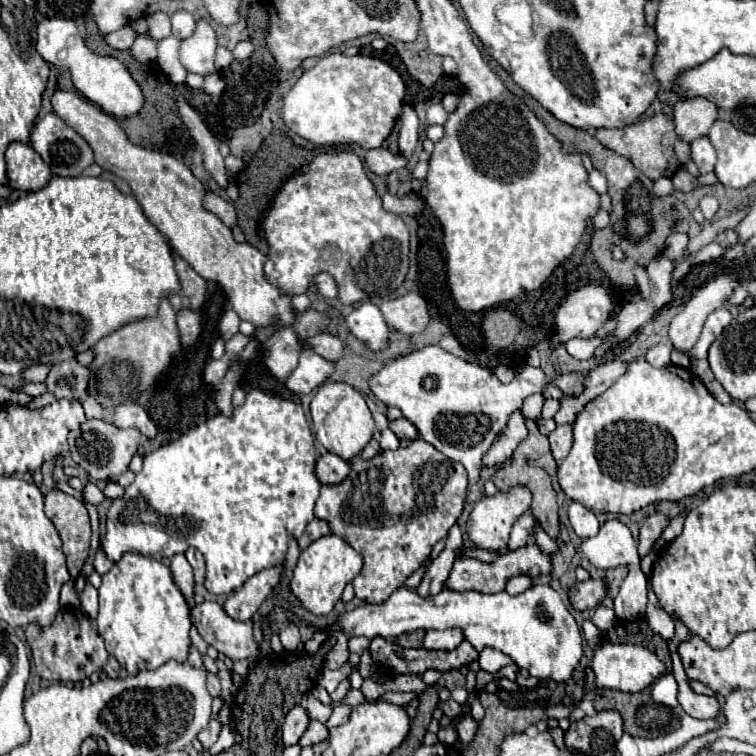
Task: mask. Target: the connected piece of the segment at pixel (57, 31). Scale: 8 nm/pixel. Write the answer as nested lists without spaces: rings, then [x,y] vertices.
[[[65,17],[41,19],[37,23],[35,49],[47,63],[55,67],[67,67],[71,71],[75,89],[83,93],[91,103],[99,105],[105,113],[125,119],[135,115],[143,107],[143,93],[137,81],[131,77],[131,73],[115,57],[101,57],[95,55],[91,49],[87,49],[73,19],[65,19]]]

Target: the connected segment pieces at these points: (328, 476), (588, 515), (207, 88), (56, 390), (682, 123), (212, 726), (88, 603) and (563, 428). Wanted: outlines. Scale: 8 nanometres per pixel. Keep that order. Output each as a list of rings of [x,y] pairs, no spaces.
[[[325,453],[317,459],[317,467],[315,467],[315,473],[319,477],[321,483],[327,483],[327,485],[335,485],[335,483],[341,483],[351,471],[351,465],[341,459],[339,455],[333,455],[333,453]]]
[[[573,501],[569,505],[569,519],[571,519],[571,525],[573,525],[575,533],[581,539],[595,537],[597,531],[599,531],[599,521],[597,521],[595,513],[591,509],[587,509],[585,505],[577,503],[577,501]]]
[[[211,73],[211,75],[205,77],[205,85],[203,85],[205,93],[209,93],[209,95],[221,95],[223,87],[225,87],[225,81],[223,81],[223,77],[219,73]]]
[[[75,357],[69,361],[55,363],[45,379],[47,391],[55,395],[55,399],[83,401],[87,397],[89,383],[89,367],[81,365]]]
[[[705,97],[695,99],[679,99],[675,105],[675,129],[681,141],[693,143],[699,137],[705,137],[709,133],[709,127],[717,119],[717,105]]]
[[[209,721],[209,725],[199,733],[199,741],[201,741],[201,745],[205,747],[205,749],[209,749],[215,741],[217,741],[217,737],[219,737],[219,731],[221,731],[221,723],[219,721]]]
[[[85,585],[81,593],[81,611],[93,621],[97,615],[97,589],[93,585]]]
[[[571,423],[557,425],[555,431],[549,433],[549,443],[551,443],[551,451],[553,451],[555,461],[561,463],[573,445],[573,425]]]

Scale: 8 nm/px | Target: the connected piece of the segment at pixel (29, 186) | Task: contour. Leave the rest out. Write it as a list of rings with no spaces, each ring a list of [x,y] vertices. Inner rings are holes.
[[[13,141],[5,151],[5,161],[11,189],[39,191],[47,185],[47,179],[51,179],[49,167],[29,143]]]

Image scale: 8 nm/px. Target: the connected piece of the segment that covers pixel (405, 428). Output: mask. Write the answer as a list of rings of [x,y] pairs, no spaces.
[[[401,417],[401,419],[397,419],[397,421],[391,421],[389,429],[391,429],[399,439],[411,439],[411,441],[413,441],[413,439],[419,437],[417,427],[415,427],[411,421],[407,421],[405,417]]]

